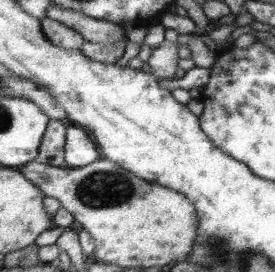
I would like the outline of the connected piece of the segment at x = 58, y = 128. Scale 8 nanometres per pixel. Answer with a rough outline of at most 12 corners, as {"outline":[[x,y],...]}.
{"outline":[[50,120],[36,160],[68,167],[69,123]]}

